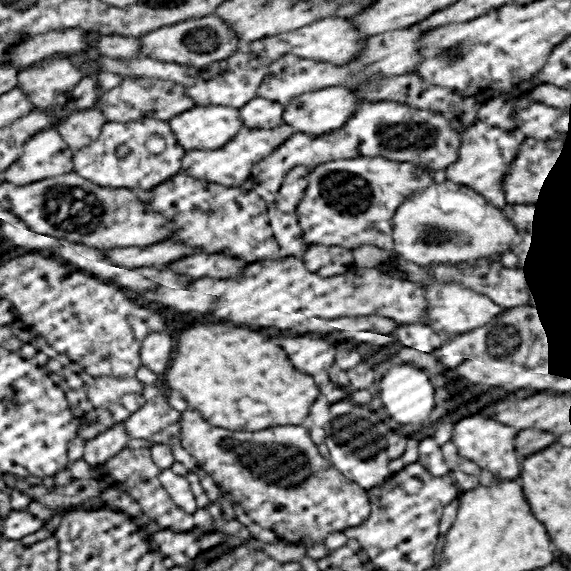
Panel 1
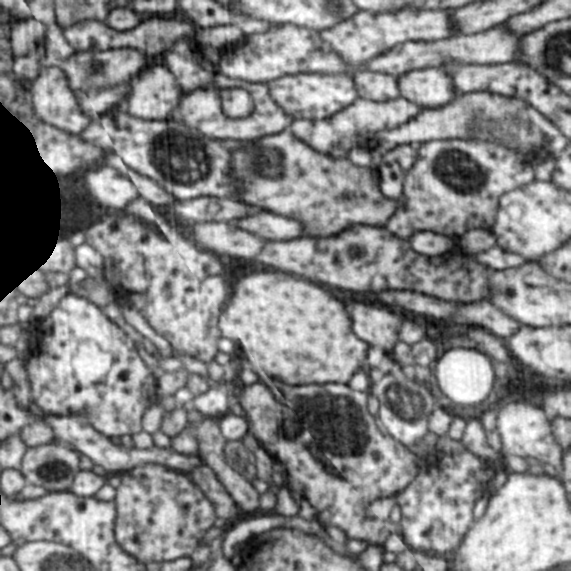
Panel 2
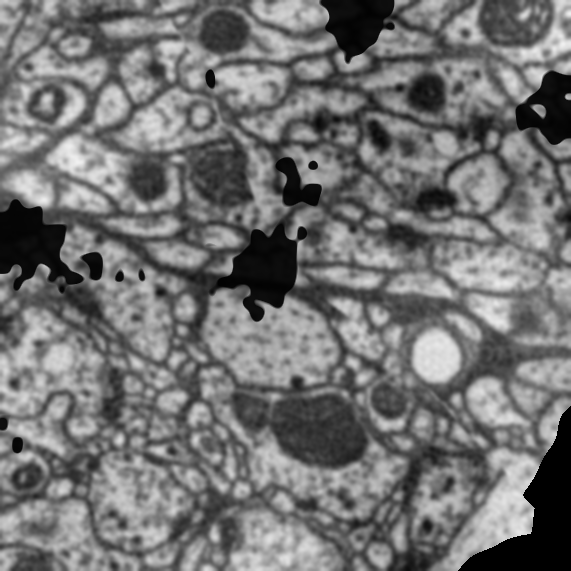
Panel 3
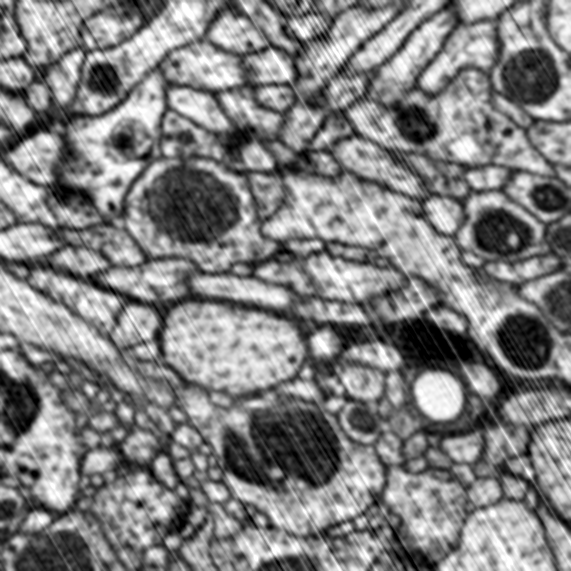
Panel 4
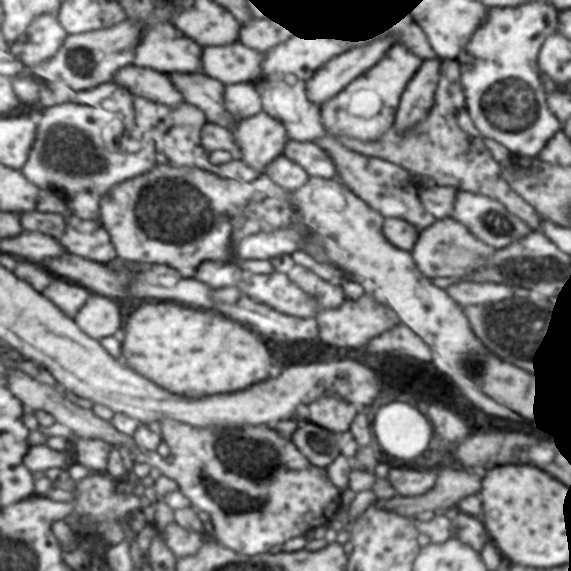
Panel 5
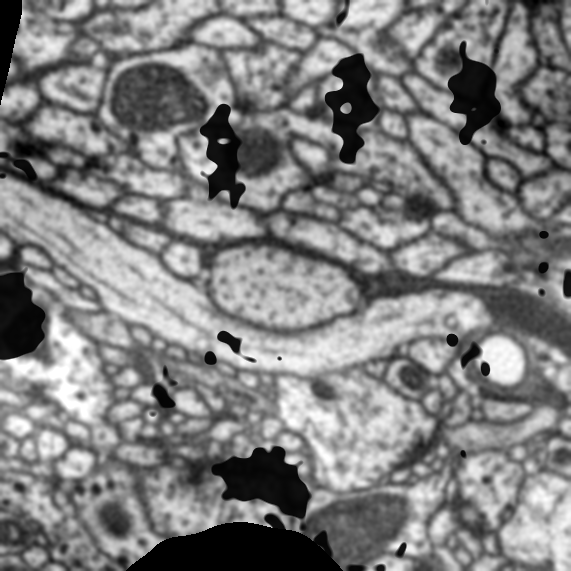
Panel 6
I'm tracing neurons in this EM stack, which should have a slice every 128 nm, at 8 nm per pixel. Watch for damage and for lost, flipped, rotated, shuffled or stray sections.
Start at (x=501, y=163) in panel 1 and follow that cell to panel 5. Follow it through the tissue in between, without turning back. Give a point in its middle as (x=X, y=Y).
(x=448, y=249)

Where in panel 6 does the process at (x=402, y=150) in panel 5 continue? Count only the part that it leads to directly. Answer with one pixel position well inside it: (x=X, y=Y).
(x=562, y=98)

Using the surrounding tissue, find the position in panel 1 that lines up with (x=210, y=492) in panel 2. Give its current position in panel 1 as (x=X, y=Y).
(x=146, y=522)

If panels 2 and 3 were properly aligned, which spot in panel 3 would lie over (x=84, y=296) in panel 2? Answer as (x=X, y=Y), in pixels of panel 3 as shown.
(x=40, y=295)

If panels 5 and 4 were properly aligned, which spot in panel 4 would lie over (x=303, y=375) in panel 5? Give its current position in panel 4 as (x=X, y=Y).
(x=337, y=358)

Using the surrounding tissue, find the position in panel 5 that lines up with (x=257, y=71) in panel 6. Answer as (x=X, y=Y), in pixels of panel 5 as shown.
(x=157, y=119)

